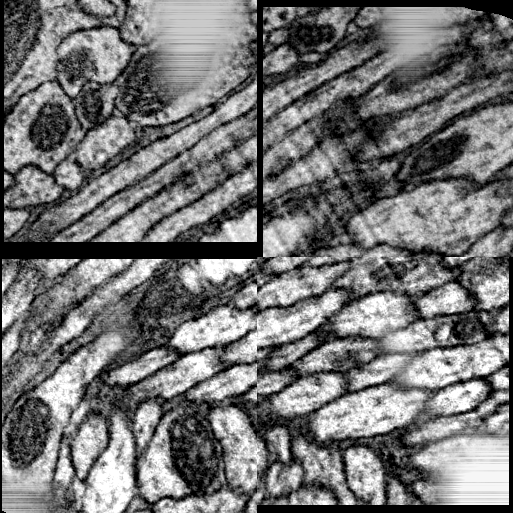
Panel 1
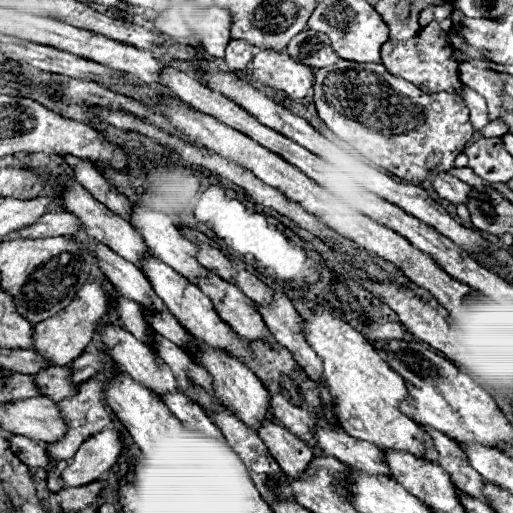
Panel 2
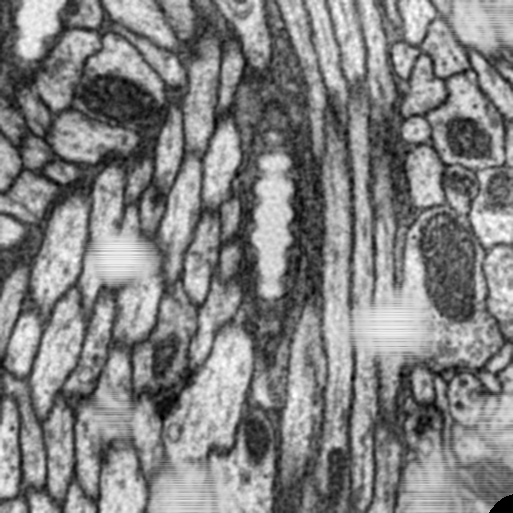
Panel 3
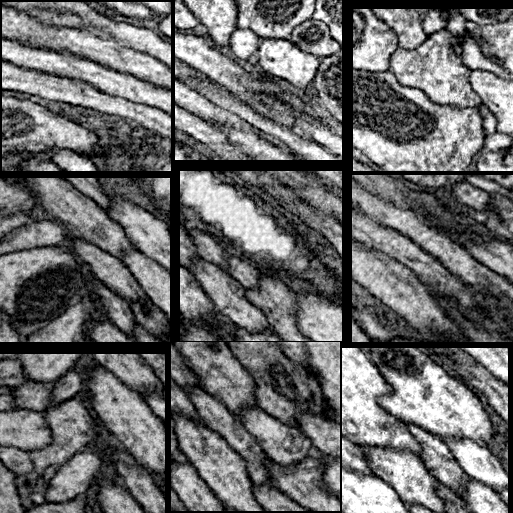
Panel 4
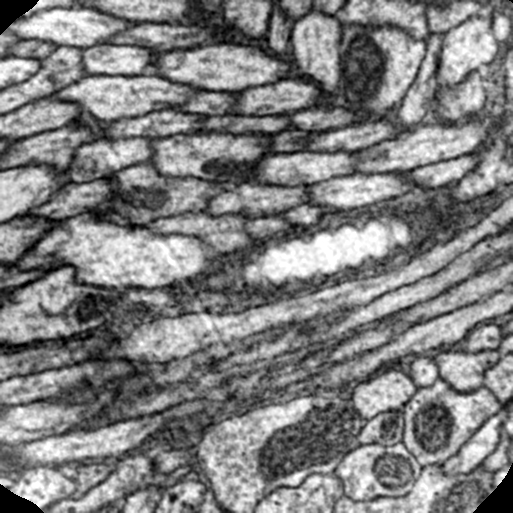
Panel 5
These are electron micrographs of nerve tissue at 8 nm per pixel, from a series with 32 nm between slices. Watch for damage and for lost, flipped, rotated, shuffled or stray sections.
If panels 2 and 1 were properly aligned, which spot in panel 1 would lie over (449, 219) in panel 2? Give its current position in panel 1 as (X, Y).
(309, 72)

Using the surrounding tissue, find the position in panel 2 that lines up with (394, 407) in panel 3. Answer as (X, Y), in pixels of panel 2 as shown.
(458, 225)

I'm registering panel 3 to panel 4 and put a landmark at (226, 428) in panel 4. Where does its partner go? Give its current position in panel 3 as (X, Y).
(96, 329)

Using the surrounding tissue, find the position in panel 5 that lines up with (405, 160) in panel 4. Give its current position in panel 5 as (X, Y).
(252, 430)

